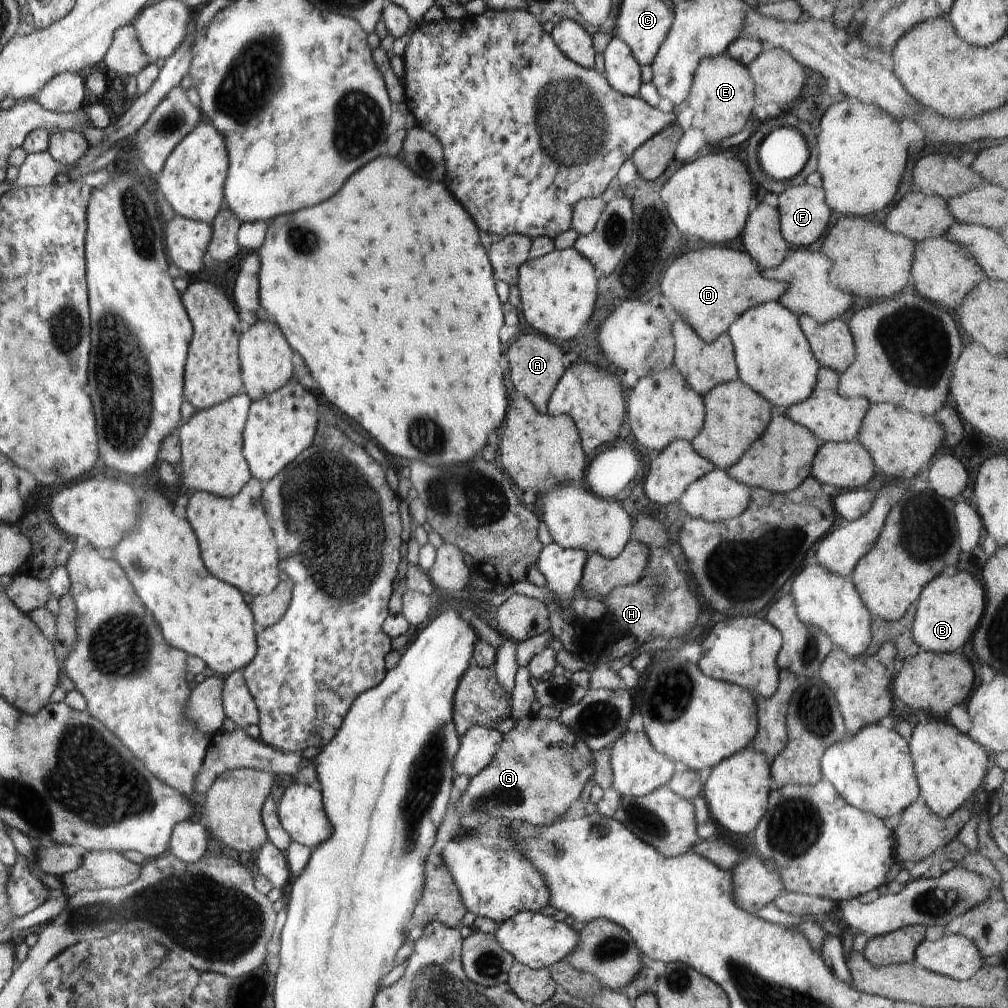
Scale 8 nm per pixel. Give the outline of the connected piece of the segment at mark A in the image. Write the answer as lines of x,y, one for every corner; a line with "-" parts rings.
522,334
516,336
516,341
508,348
508,360
510,367
510,380
512,380
518,395
532,401
538,412
548,412
548,400
558,384
558,380
564,376
566,368
562,360
566,357
560,347
538,334

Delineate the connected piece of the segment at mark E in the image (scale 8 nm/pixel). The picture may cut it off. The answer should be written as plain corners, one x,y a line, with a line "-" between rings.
727,53
707,58
698,64
687,99
694,113
691,126
701,130
706,144
711,146
738,134
750,119
756,104
754,82
748,67
732,60

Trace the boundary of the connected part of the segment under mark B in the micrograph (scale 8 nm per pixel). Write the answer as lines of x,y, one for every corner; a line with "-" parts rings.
958,571
953,576
940,574
926,584
918,598
912,638
920,650
942,654
959,652
976,632
985,606
985,589
967,571

